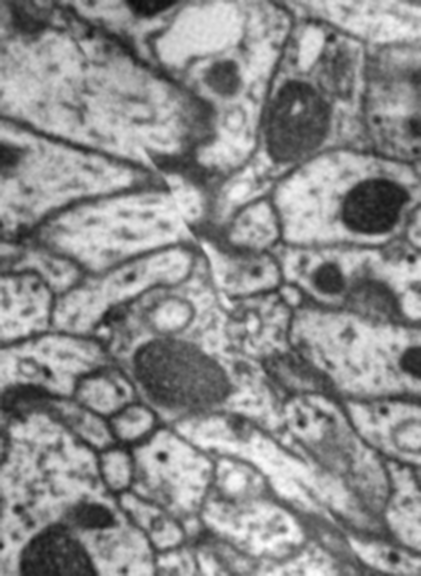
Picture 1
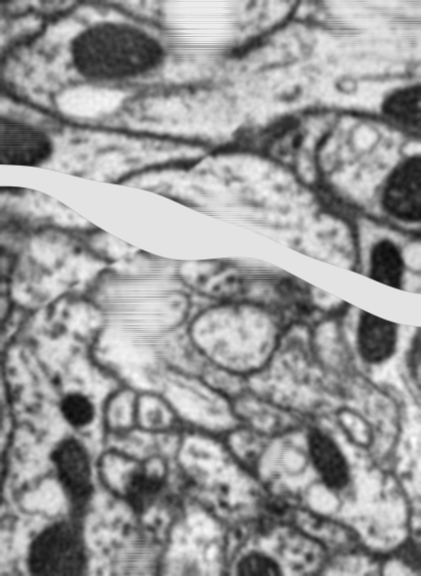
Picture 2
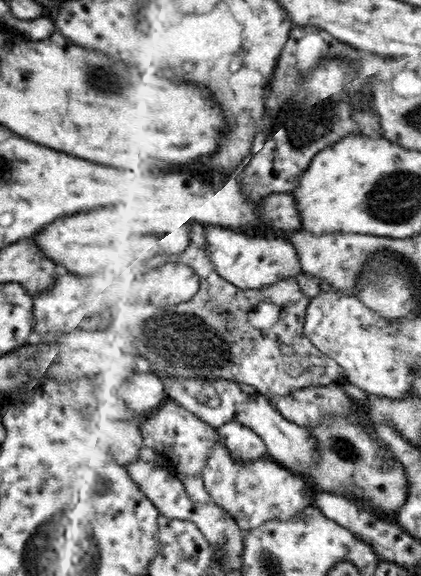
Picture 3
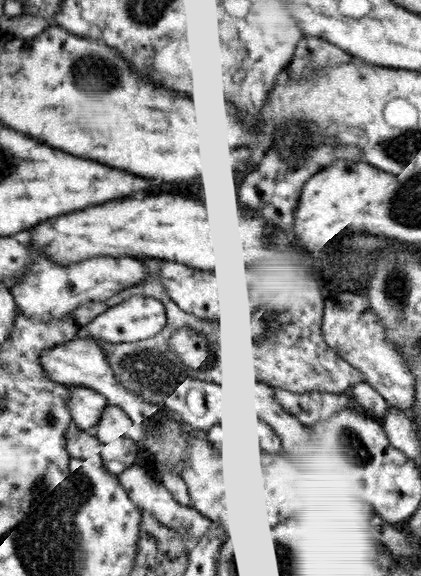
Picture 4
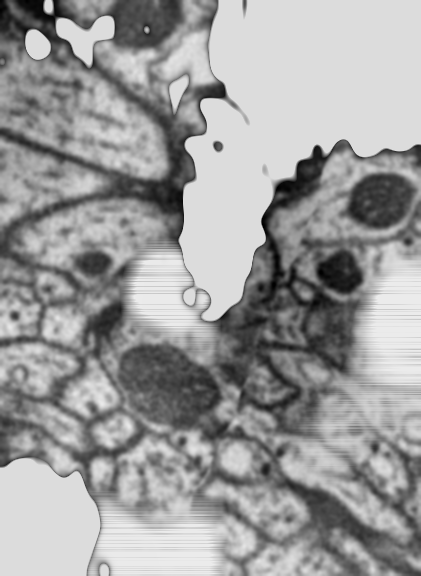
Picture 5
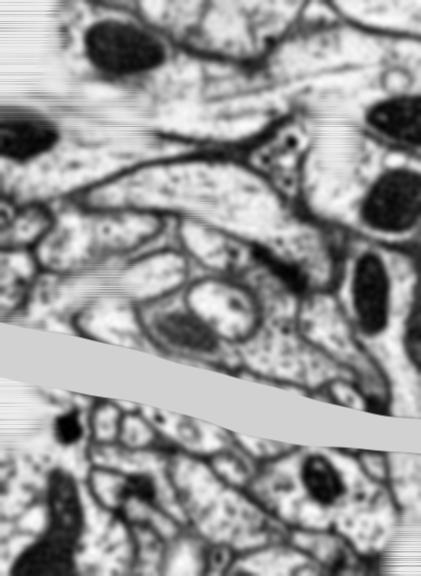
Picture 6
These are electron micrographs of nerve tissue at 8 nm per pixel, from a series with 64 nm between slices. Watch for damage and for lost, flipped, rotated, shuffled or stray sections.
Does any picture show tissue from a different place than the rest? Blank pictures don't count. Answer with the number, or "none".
none

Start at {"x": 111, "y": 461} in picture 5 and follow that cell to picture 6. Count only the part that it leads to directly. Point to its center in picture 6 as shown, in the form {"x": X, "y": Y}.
{"x": 111, "y": 489}

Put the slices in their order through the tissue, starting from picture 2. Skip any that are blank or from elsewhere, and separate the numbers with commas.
2, 6, 4, 3, 1, 5

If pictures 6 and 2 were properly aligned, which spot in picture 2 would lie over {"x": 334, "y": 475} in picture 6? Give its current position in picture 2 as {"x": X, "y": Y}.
{"x": 347, "y": 465}

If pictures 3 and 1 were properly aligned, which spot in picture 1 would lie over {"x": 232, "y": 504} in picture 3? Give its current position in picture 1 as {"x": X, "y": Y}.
{"x": 226, "y": 534}

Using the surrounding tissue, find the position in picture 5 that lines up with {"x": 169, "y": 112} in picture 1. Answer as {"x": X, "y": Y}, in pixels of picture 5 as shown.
{"x": 169, "y": 140}

